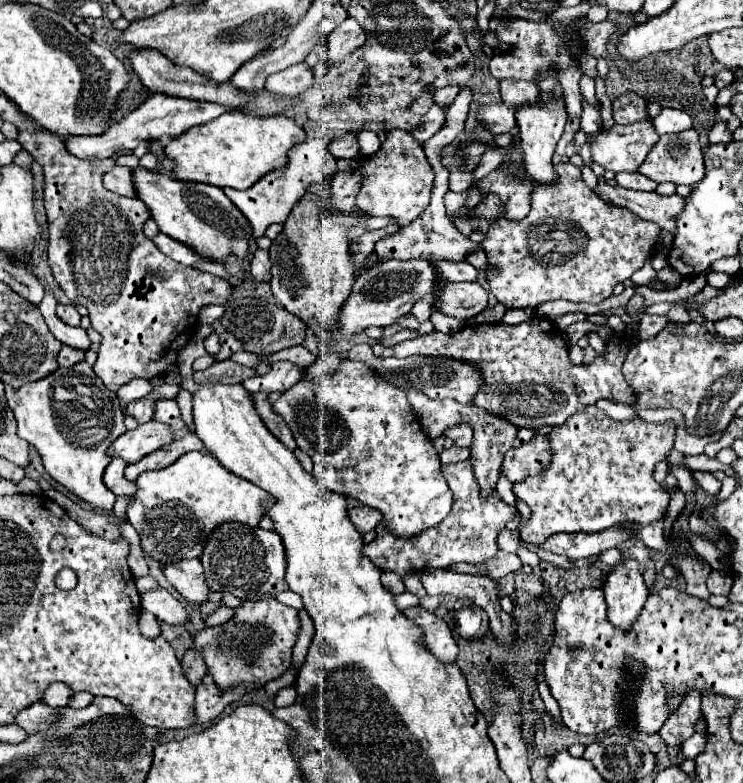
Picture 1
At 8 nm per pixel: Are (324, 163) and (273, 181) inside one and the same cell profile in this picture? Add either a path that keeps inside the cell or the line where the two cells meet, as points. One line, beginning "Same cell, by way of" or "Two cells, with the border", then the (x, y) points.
Same cell, by way of (298, 172)

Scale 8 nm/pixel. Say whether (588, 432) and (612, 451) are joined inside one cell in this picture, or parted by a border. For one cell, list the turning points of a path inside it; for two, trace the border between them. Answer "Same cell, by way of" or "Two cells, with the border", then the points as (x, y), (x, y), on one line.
Same cell, by way of (609, 437)

